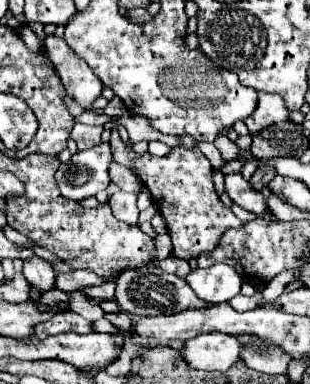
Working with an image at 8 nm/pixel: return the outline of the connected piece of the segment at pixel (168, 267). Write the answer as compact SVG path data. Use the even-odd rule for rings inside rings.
M174 255L166 257L166 259L164 259L164 261L160 261L158 265L160 265L164 271L174 273L174 275L178 275L178 277L186 277L186 275L190 273L190 265L188 265L188 261L178 259L178 257L174 257Z

